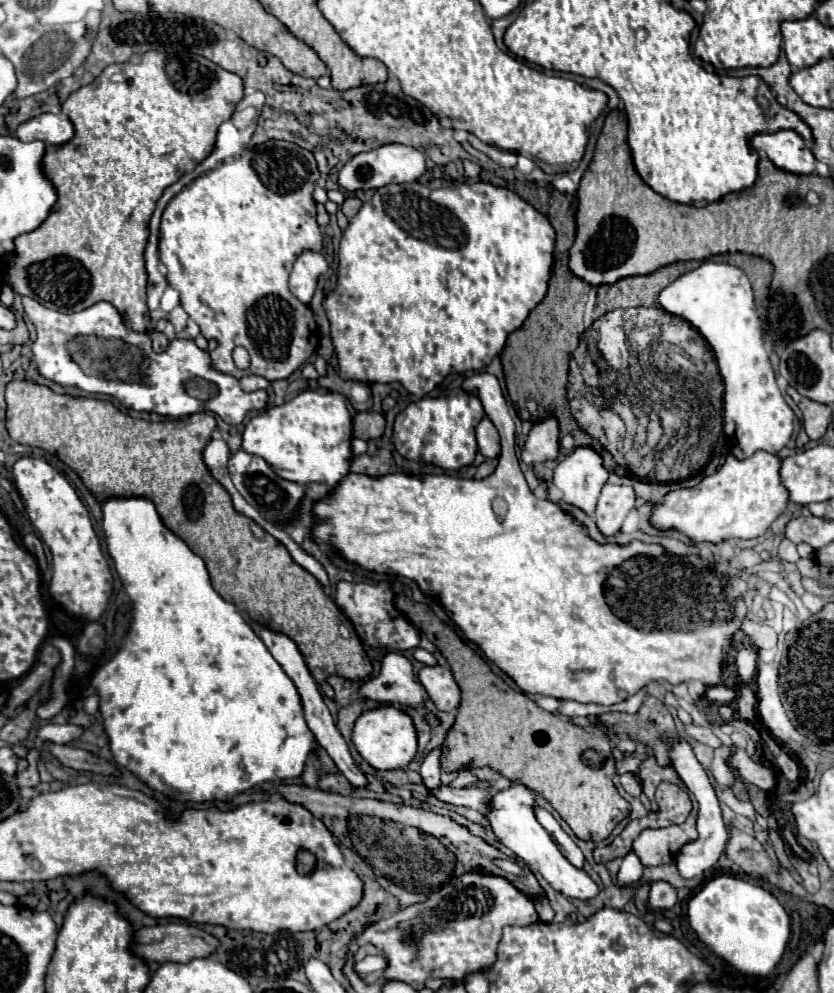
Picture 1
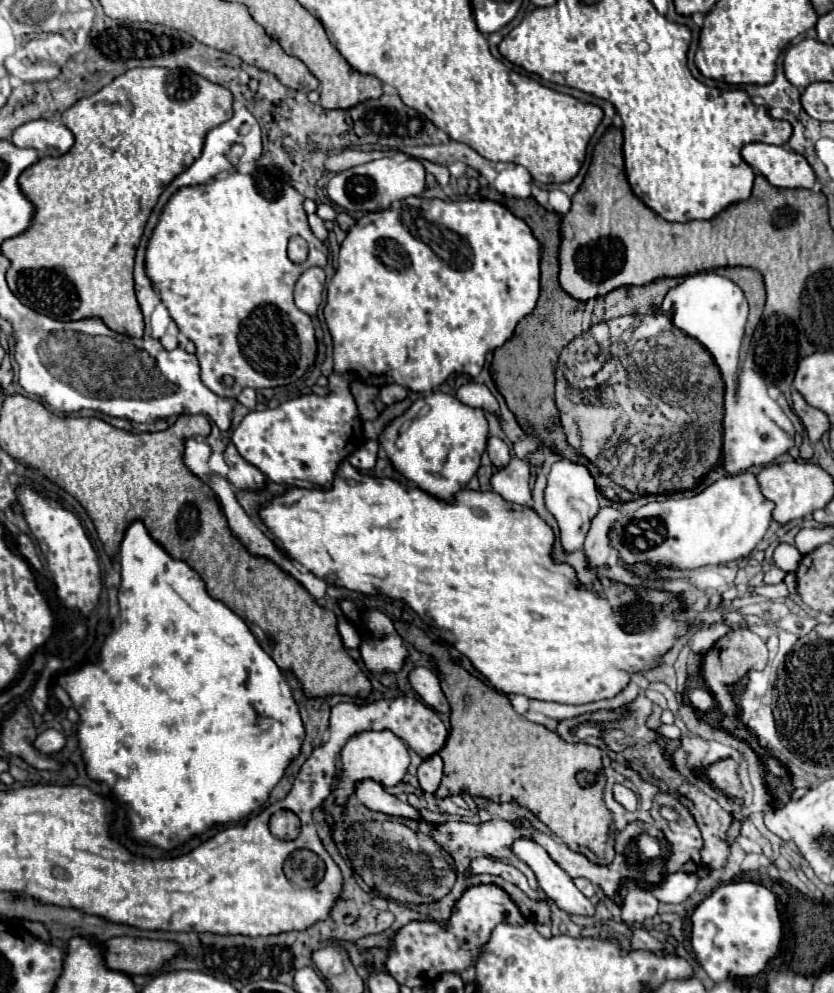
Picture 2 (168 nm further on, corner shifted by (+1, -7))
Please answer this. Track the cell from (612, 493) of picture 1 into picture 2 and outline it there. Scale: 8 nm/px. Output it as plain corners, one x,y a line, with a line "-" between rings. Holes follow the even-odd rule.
605,507
605,509
599,509
597,517
591,521
591,529
587,533
587,539
583,543
583,553
585,553
585,561
589,565
589,569
599,569
599,567
614,566
618,564
615,561
617,557
614,554
611,547
609,547
609,529
611,525
621,517
619,511
611,509
611,507

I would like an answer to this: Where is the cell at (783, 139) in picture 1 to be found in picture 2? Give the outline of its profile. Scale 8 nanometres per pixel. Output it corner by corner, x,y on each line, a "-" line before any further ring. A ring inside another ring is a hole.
749,143
741,149
741,157
753,171
759,171
773,187
813,189
815,185
815,173
809,167
807,159
799,153
789,151
787,147

